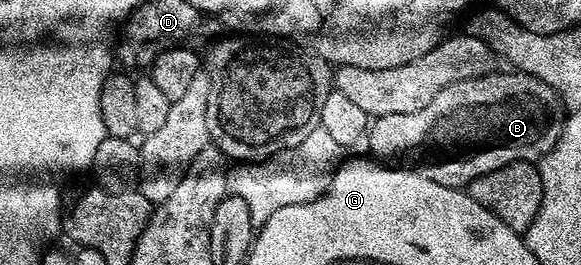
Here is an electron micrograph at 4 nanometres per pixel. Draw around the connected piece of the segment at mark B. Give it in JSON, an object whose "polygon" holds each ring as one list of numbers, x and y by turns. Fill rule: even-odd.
{"polygon":[[494,72,471,80,459,80,459,84,443,88,443,92,439,92,439,96,435,96,427,108,419,108,419,112,399,112,399,116,373,118,367,131,369,150,374,154,370,155,421,174,435,184,454,188,468,187,479,176,487,176,487,172,495,172,517,162,540,163,541,158,555,148,565,127,561,98,555,88,543,84,543,80,535,76,508,73]]}

